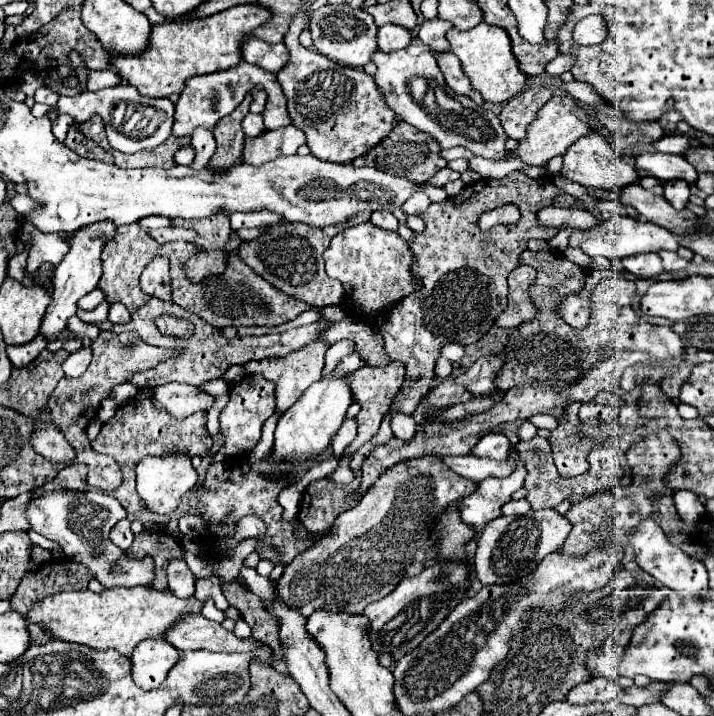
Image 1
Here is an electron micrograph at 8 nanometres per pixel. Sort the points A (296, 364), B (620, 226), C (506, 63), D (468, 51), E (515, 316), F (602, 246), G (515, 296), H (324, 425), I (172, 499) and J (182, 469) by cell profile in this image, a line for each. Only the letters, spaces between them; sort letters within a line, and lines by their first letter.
A
B F
C D
E G
H
I J

